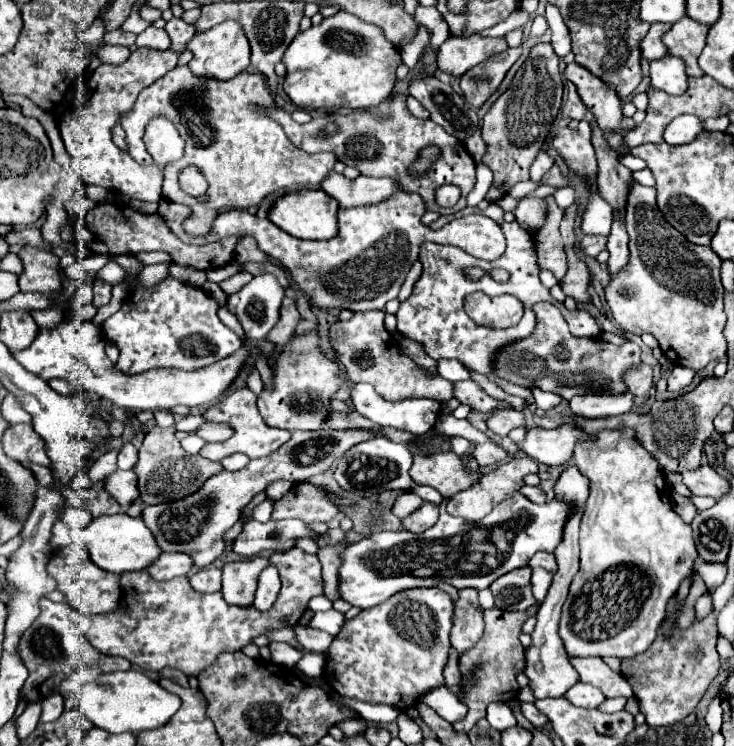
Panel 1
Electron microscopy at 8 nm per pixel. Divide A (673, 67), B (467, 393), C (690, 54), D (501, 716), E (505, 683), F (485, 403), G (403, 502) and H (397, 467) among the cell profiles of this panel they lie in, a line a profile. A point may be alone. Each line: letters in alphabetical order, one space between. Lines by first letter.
A
B F
C
D
E
G
H

